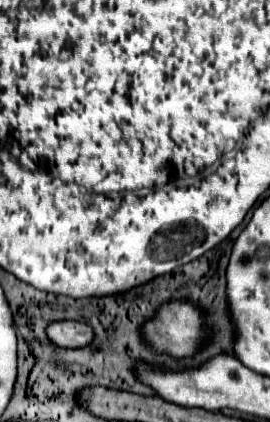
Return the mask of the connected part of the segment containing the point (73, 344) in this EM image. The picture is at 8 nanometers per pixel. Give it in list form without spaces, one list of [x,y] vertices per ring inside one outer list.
[[[59,320],[49,324],[45,332],[49,342],[59,348],[79,348],[79,346],[91,344],[93,340],[93,330],[83,322]]]

